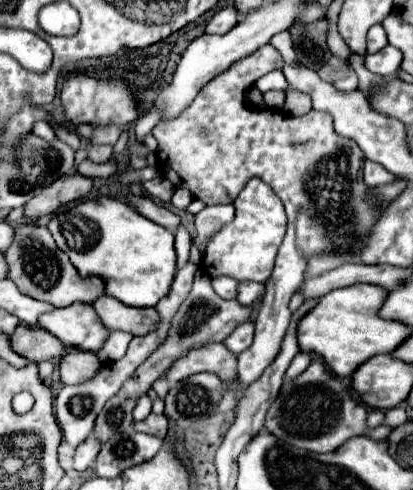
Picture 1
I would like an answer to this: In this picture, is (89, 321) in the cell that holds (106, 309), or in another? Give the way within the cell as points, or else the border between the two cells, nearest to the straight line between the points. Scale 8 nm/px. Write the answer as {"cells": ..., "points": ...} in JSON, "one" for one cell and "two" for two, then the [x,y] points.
{"cells":"two","points":[[92,304],[97,316],[101,319],[103,326],[108,328],[109,333]]}

